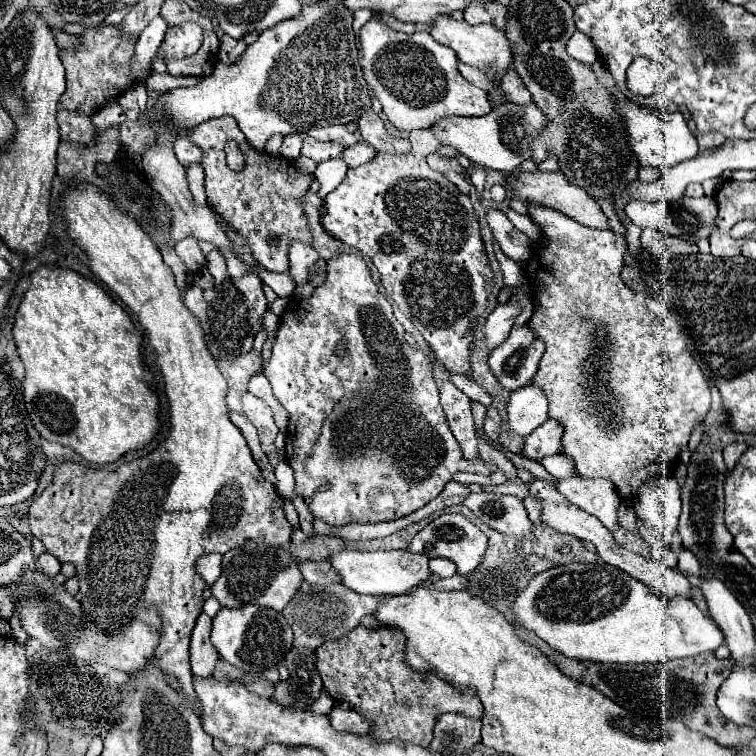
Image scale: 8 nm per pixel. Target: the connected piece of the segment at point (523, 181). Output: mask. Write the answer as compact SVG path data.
M536 171L536 173L520 173L518 177L510 179L506 175L506 181L512 185L512 191L516 193L516 197L520 197L526 203L536 203L536 205L544 205L544 207L552 207L568 217L572 217L574 221L578 221L580 225L592 227L592 229L610 229L608 217L602 213L600 205L578 185L570 183L560 171L558 173L544 173L544 171Z

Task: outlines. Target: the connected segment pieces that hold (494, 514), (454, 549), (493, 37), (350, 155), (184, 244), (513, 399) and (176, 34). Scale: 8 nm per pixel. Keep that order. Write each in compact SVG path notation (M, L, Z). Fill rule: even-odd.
M482 491L482 493L472 493L464 497L462 505L466 505L478 519L482 519L486 525L490 525L492 529L504 535L522 539L534 527L518 497L492 495Z
M440 515L430 525L426 525L414 537L414 541L410 541L408 551L410 553L422 553L422 555L426 555L426 545L428 545L428 557L430 559L434 559L434 557L450 559L452 563L456 563L458 573L466 575L466 573L474 571L480 565L482 555L484 555L484 551L488 547L488 537L474 523L470 523L464 515Z
M440 15L436 21L428 27L428 33L442 45L454 49L458 61L474 65L478 69L484 69L484 65L496 65L500 73L504 73L508 67L512 67L512 53L508 53L508 41L504 37L504 31L498 31L492 25L470 25L466 21L456 21L450 15Z
M366 141L350 147L350 149L344 149L340 159L348 165L348 167L358 167L358 165L364 165L366 161L372 159L372 155L376 155L376 149L372 149L372 145L368 145Z
M184 237L178 241L176 253L180 255L180 259L184 261L184 265L188 267L190 273L202 273L206 267L206 257L198 247L198 241L194 237Z
M526 385L510 395L508 401L508 433L518 437L528 437L540 423L548 419L548 401L540 389Z
M184 23L184 25L172 27L172 29L166 31L164 43L160 45L156 57L162 59L164 55L168 55L168 57L182 59L182 57L194 55L200 49L200 45L202 45L202 29L200 29L200 25Z

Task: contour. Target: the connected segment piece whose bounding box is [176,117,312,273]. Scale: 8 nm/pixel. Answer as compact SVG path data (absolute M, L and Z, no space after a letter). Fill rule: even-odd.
M232 117L208 119L190 129L176 129L176 135L186 137L190 143L198 145L204 151L202 167L206 173L206 195L212 209L248 239L254 257L266 271L288 271L288 243L312 243L312 235L308 233L308 225L304 221L304 211L300 205L300 197L304 195L312 179L300 175L294 169L292 161L272 159L266 153L256 153L254 149L250 149L244 133L240 133ZM228 141L236 141L242 155L246 157L246 165L242 171L232 171L226 165L224 147ZM270 237L276 245L270 243Z

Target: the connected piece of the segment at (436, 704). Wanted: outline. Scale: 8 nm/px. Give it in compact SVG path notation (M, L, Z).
M356 627L338 641L316 649L316 669L326 693L334 701L346 701L372 725L370 735L376 741L406 741L428 747L434 721L442 713L460 713L470 719L482 719L482 705L476 693L460 693L438 677L420 677L404 665L404 635L388 627Z

